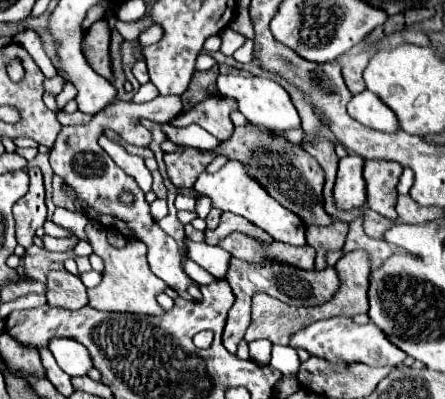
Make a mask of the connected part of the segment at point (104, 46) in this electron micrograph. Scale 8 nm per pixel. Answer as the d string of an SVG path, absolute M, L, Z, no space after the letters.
M104 19L96 21L84 35L82 51L84 51L86 59L88 59L88 63L94 67L94 71L98 75L102 75L104 79L112 77L108 45L110 45L110 29L108 29Z

